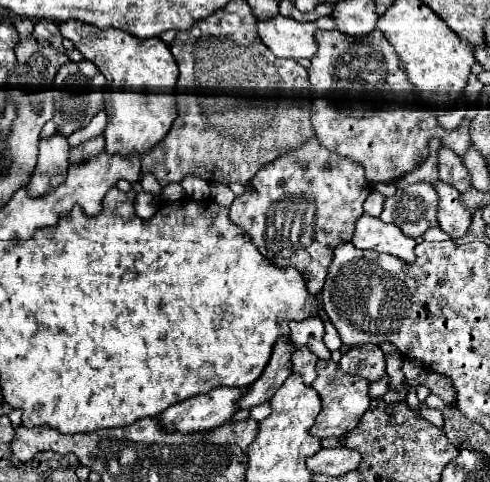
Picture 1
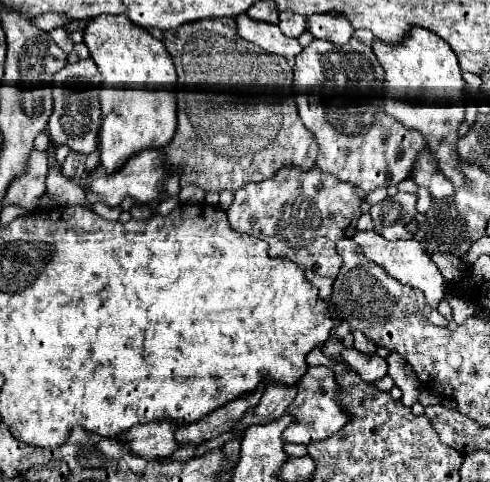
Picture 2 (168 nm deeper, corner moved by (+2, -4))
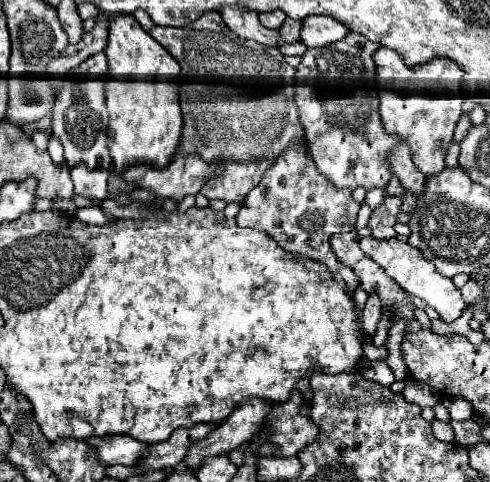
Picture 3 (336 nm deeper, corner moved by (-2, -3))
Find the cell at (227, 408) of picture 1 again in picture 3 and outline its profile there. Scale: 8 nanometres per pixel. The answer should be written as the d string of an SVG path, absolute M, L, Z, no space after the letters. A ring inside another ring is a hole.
M125 434L87 438L87 444L97 448L99 460L105 466L113 466L113 464L127 464L127 466L131 466L131 464L139 462L149 450L149 444L139 442L135 438L129 438Z

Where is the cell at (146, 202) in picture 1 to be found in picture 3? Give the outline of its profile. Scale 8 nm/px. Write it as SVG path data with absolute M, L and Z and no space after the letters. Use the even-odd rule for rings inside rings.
M87 206L78 209L75 217L81 220L83 223L103 226L115 222L114 219L109 219L105 216L102 208L100 206Z

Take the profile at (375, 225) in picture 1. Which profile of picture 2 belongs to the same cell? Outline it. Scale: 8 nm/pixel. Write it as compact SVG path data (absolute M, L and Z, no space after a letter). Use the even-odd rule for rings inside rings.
M357 231L353 235L353 239L359 243L363 255L369 261L379 263L393 279L397 279L397 281L401 281L401 283L405 283L405 285L409 285L413 289L423 291L425 303L429 307L433 307L433 309L439 307L439 303L447 295L447 285L445 285L445 279L439 273L437 265L429 259L429 255L425 253L425 249L423 249L423 245L419 241L413 241L413 239L409 239L409 241L387 241L375 231Z

